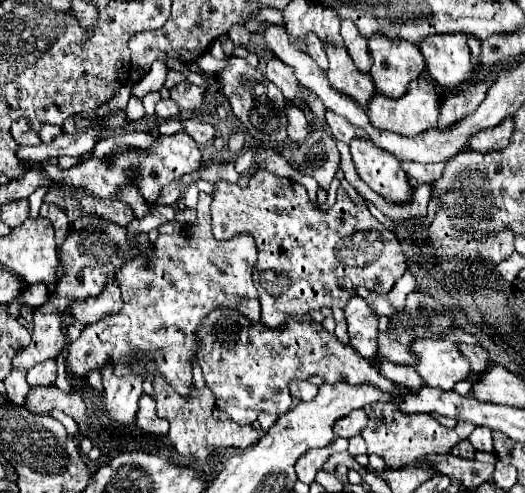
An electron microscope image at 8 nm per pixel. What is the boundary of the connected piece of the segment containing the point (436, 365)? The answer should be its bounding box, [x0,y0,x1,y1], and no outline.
[413,340,471,390]

